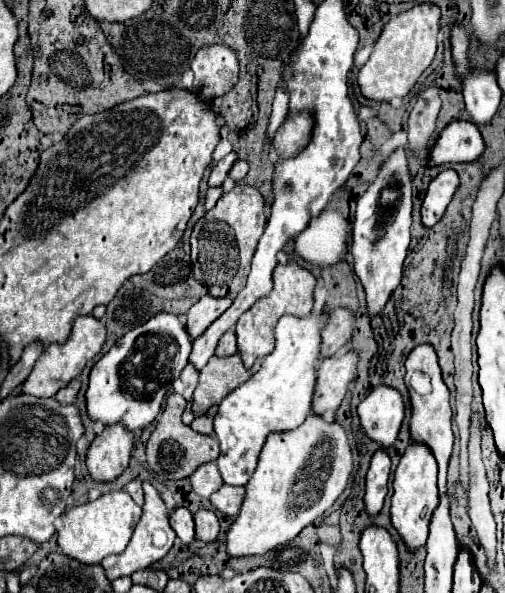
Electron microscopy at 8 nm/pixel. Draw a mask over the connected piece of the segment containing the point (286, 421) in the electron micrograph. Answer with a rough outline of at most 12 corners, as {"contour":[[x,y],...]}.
{"contour":[[329,312],[281,316],[275,350],[215,416],[225,482],[313,408]]}

